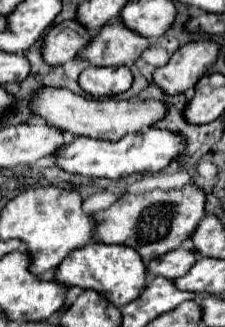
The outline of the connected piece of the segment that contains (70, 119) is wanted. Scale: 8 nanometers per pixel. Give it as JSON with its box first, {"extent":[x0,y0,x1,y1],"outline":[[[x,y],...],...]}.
{"extent":[31,88,165,140],"outline":[[[39,88],[31,100],[31,112],[61,132],[119,140],[129,132],[139,132],[141,128],[161,120],[165,116],[165,104],[155,100],[87,100],[67,88]]]}

